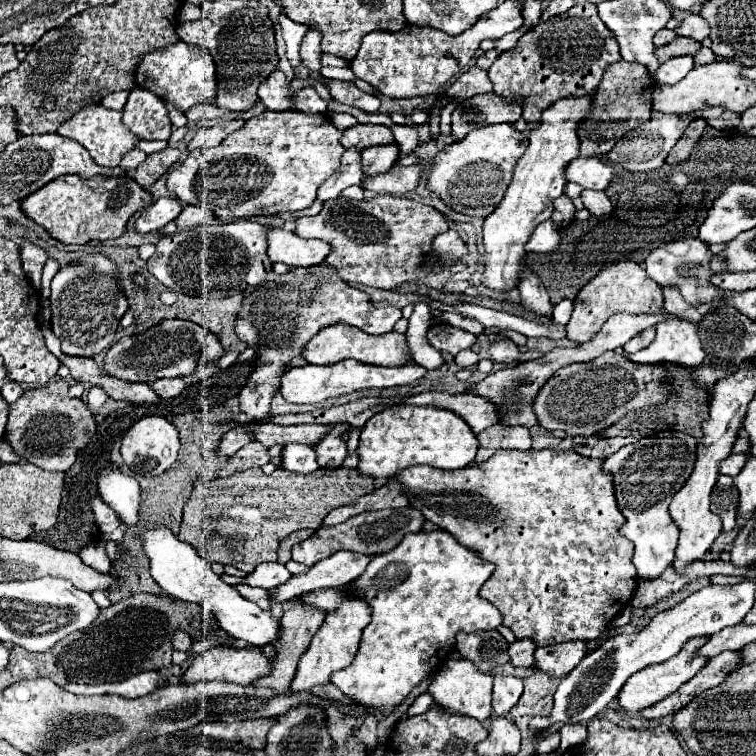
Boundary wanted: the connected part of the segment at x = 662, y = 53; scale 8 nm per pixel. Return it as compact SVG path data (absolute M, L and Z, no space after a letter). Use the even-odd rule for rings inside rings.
M675 37L673 43L657 49L657 57L661 61L665 61L665 59L675 57L675 55L695 55L701 47L703 47L701 41L695 41L691 37Z

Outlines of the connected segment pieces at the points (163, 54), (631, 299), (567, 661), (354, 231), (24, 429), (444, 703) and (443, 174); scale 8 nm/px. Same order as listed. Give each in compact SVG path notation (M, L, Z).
M177 41L167 45L159 51L151 51L141 55L141 61L135 71L137 87L143 87L167 103L173 103L179 113L189 111L195 103L213 103L217 95L217 77L215 77L215 63L211 55L197 45L189 45Z
M619 261L605 267L599 275L595 275L575 297L575 309L571 321L567 323L567 339L575 343L589 341L601 325L615 313L661 313L663 311L663 289L645 275L639 263L635 261Z
M581 641L537 647L535 649L535 667L545 671L551 679L559 679L559 677L567 675L585 653L587 653L587 647Z
M381 195L373 201L355 201L347 197L329 199L323 203L319 215L295 219L293 233L329 243L331 251L325 263L337 267L341 279L395 291L401 283L421 279L427 273L427 267L435 261L431 239L447 229L449 221L437 209L407 197Z
M55 379L43 387L27 389L9 405L9 421L3 439L29 463L45 471L67 471L93 435L95 415L81 399L69 397L69 383L65 379Z
M449 659L445 667L435 675L435 679L429 683L427 693L433 697L435 705L449 709L459 715L469 715L477 721L489 721L491 719L491 675L479 673L469 661L465 659Z
M483 125L465 139L445 145L431 161L427 189L437 193L445 205L469 217L487 217L501 203L517 161L527 149L527 141L511 125Z

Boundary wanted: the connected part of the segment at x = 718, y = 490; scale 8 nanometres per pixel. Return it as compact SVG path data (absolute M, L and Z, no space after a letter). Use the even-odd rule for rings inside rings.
M719 475L711 493L711 511L721 517L723 531L735 529L735 509L737 509L737 487L731 477Z

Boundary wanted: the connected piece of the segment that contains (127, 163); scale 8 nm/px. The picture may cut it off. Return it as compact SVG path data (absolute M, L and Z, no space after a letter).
M133 149L133 151L129 151L129 153L123 155L119 167L125 169L125 171L133 171L133 169L143 161L143 159L145 159L145 153L139 151L139 149Z

